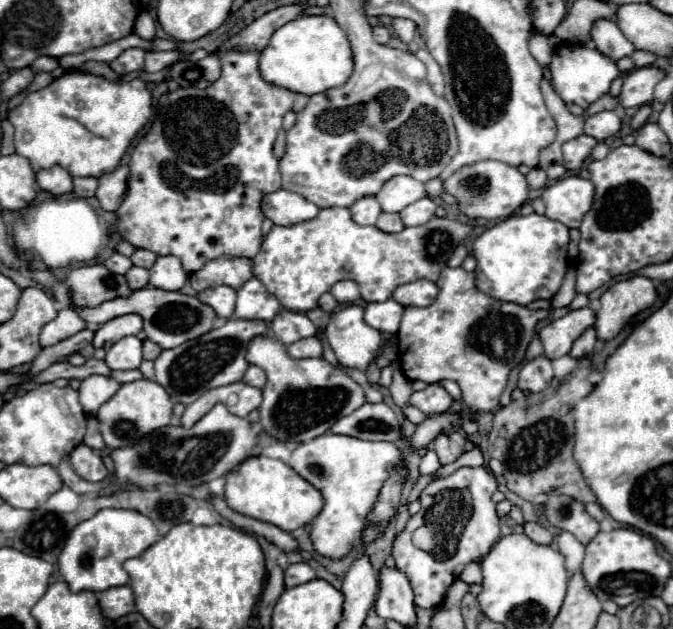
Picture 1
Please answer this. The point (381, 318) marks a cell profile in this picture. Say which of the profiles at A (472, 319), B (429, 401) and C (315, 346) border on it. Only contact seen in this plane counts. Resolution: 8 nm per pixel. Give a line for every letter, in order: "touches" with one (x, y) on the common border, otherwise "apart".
A: touches (400, 321)
B: apart
C: apart

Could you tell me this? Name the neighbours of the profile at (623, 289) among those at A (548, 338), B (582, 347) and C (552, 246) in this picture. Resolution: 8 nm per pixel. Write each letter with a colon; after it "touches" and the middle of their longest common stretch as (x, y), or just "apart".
A: touches (595, 317)
B: touches (595, 334)
C: apart

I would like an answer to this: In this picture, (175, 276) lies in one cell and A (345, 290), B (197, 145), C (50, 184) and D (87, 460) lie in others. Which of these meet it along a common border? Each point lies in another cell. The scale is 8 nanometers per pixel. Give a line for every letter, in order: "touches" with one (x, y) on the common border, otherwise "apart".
A: apart
B: touches (177, 258)
C: apart
D: apart

